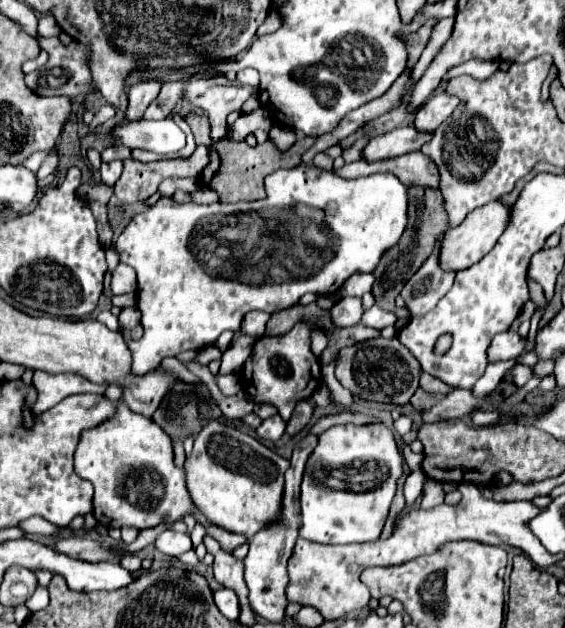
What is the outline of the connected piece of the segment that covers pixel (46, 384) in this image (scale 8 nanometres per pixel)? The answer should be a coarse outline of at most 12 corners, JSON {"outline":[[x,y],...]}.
{"outline":[[34,371],[38,399],[32,415],[42,415],[74,393],[102,395],[104,383],[82,375]]}

